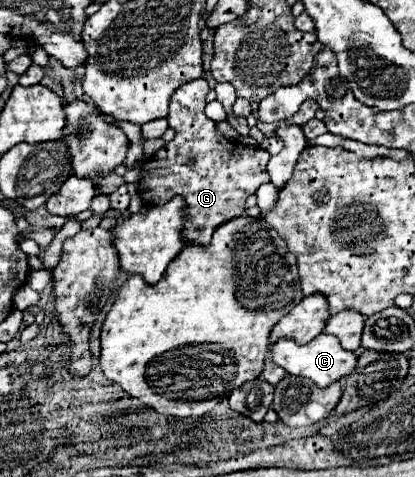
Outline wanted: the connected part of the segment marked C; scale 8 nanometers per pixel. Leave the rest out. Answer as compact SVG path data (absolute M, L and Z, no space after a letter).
M321 333L317 335L313 341L309 341L307 345L295 345L295 341L277 341L275 345L271 345L271 359L273 363L277 363L279 367L283 367L287 373L291 375L299 375L299 377L307 377L311 379L317 387L327 387L335 381L339 381L341 377L347 377L355 371L359 353L357 351L345 351L339 343L337 337Z

